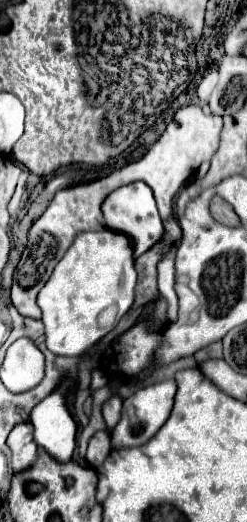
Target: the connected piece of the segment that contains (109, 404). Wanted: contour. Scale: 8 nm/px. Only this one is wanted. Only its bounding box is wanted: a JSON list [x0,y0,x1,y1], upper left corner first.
[104,395,122,429]

